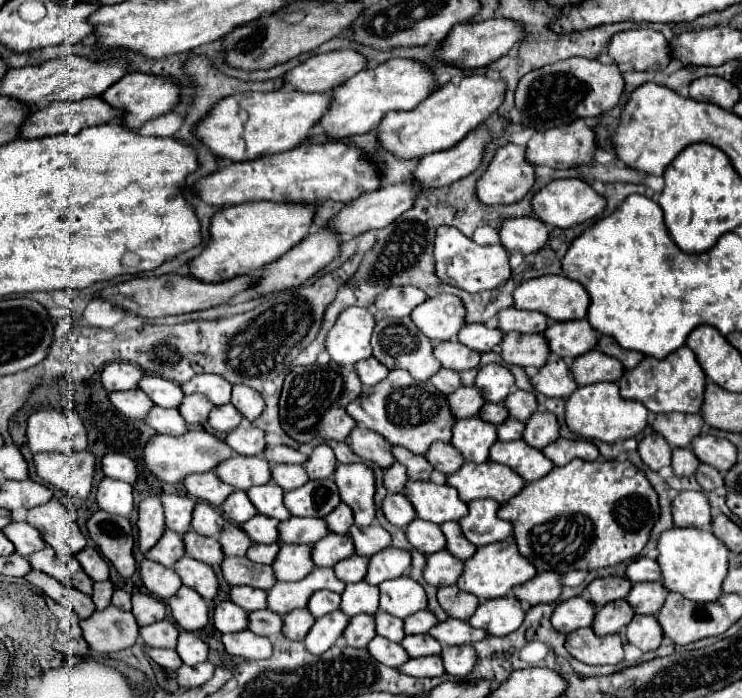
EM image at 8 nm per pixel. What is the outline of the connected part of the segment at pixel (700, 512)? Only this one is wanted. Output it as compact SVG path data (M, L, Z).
M682 491L672 501L676 527L710 527L712 511L708 497L702 491Z

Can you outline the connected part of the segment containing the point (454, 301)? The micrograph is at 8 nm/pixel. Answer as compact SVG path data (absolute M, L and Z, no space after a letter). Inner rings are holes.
M442 293L426 299L412 311L410 317L426 337L438 343L458 335L458 331L464 327L466 313L460 297Z

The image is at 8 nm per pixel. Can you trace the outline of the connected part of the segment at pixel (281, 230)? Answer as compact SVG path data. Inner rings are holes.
M252 201L224 207L212 217L210 243L192 259L190 275L202 281L224 281L236 275L248 275L280 259L298 245L310 231L316 217L316 205L276 205L276 201Z

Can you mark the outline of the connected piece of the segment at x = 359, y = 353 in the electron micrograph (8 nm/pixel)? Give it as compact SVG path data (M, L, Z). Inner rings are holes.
M348 307L348 309L344 309L344 313L338 315L336 325L330 329L328 339L326 339L326 349L328 349L330 357L332 357L332 361L338 363L338 365L354 365L356 361L372 357L370 337L372 337L374 325L376 325L374 315L368 309L364 309L364 307Z

